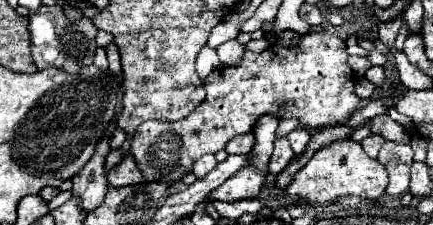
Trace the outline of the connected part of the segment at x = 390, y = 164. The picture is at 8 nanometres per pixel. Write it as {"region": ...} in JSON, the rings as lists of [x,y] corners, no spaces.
{"region":[[[385,142],[379,150],[377,160],[389,174],[387,194],[401,196],[409,190],[409,170],[413,164],[413,150],[403,142]]]}

